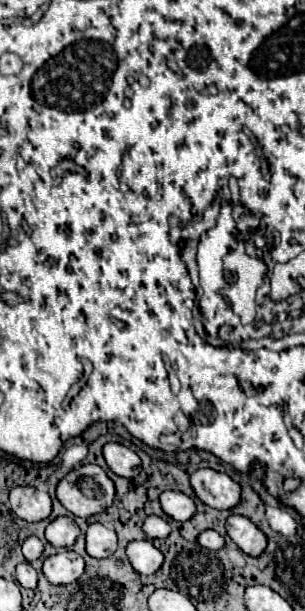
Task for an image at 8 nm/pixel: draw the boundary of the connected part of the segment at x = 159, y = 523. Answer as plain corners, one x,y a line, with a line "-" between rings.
149,516
149,518
145,520
145,524
143,524
143,530
145,530
145,534
147,534
151,540
155,540
155,538
167,538
173,528
169,526
167,520
163,520
163,518
159,518
159,516

